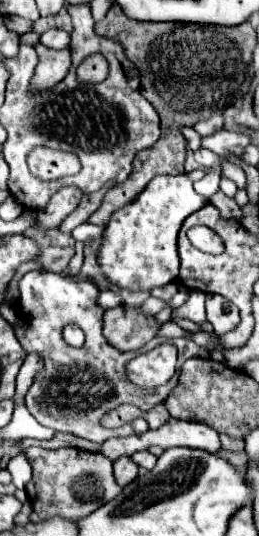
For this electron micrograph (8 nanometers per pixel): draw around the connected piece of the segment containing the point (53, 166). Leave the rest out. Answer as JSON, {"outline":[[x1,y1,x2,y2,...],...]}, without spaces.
{"outline":[[34,147,28,155,28,167,38,179,56,180,79,172,81,164,76,154,54,151,50,147]]}

